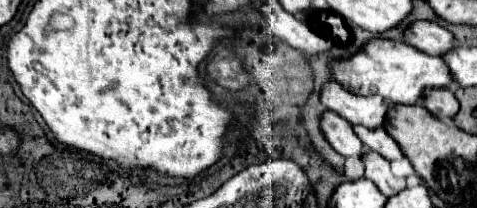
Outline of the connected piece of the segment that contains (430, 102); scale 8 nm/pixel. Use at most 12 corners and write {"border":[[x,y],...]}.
{"border":[[431,90],[423,104],[433,116],[455,118],[459,100],[451,90]]}

